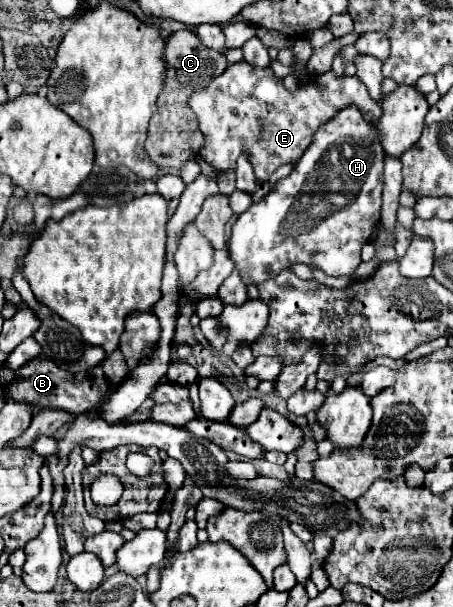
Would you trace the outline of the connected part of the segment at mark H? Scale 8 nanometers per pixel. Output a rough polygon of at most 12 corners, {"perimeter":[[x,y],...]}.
{"perimeter":[[358,107],[238,215],[246,285],[294,263],[352,275],[384,151]]}

